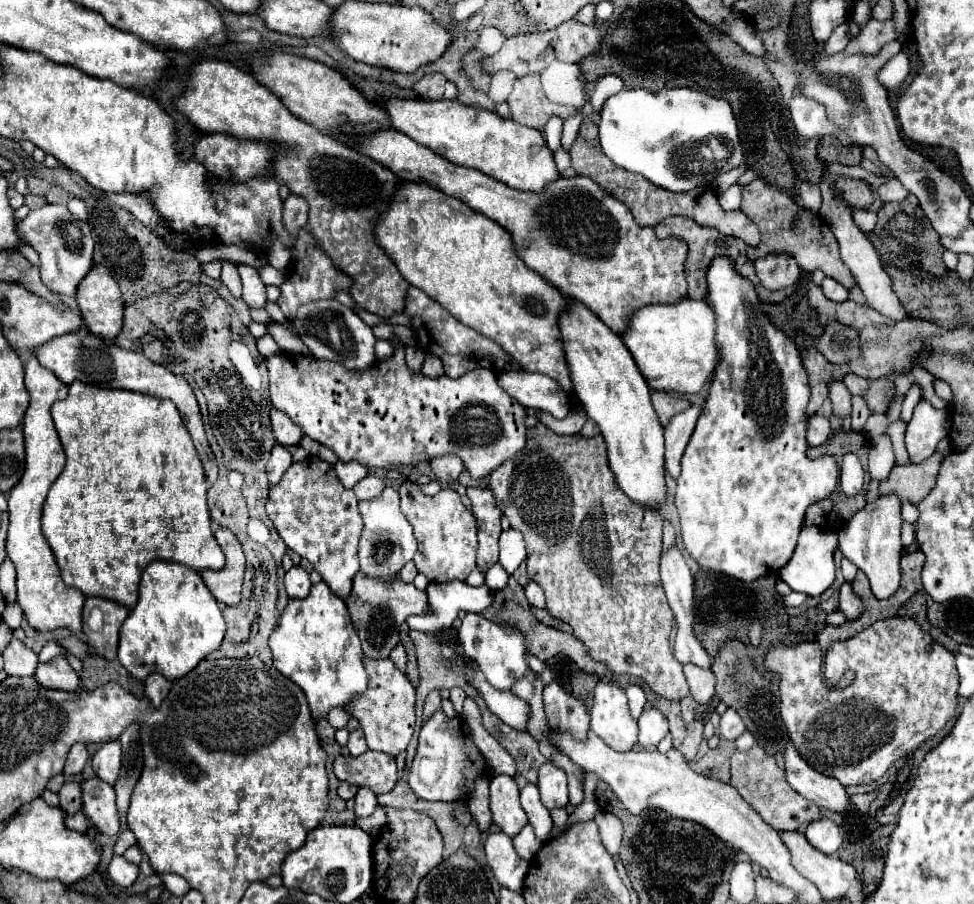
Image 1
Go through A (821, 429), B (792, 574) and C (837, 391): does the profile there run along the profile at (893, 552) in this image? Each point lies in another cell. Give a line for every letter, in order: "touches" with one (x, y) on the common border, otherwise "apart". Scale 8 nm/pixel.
A: apart
B: touches (837, 539)
C: apart

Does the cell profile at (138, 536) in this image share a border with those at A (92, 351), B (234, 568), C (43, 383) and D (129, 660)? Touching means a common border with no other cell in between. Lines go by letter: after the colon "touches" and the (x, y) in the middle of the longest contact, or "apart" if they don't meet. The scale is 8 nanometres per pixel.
A: touches (159, 398)
B: touches (223, 554)
C: touches (47, 495)
D: touches (164, 561)

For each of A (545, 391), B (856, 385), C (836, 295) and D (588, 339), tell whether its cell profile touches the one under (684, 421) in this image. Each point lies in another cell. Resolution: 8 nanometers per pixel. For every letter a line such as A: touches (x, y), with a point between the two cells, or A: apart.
A: apart
B: apart
C: apart
D: touches (664, 450)

